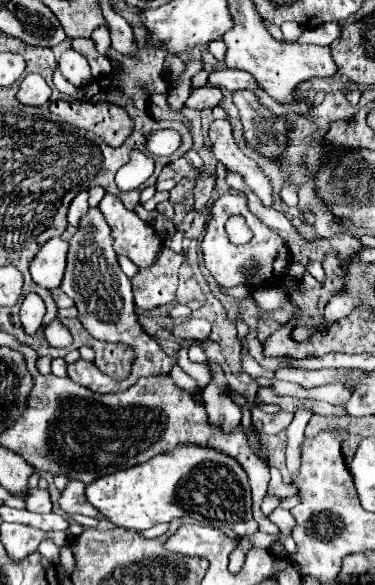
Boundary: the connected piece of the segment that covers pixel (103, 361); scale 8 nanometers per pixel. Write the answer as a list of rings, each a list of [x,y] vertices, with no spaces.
[[[77,332],[75,342],[71,348],[77,348],[81,344],[89,344],[95,350],[95,364],[101,370],[105,368],[105,374],[115,378],[115,380],[125,380],[129,376],[129,368],[133,364],[133,352],[125,348],[125,344],[105,344],[101,340],[93,340],[87,336],[87,332]]]

